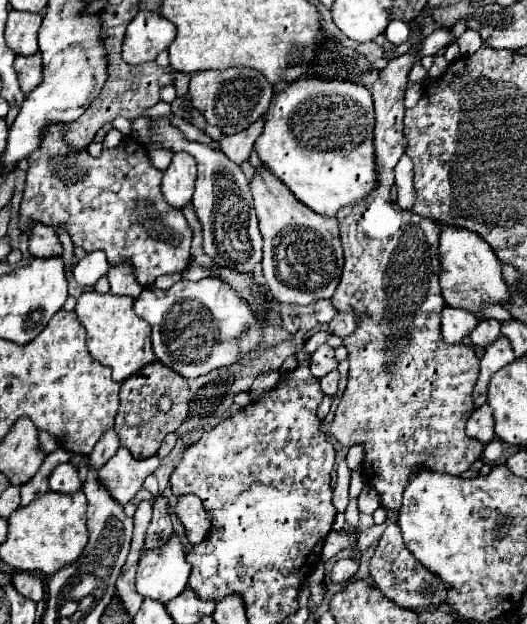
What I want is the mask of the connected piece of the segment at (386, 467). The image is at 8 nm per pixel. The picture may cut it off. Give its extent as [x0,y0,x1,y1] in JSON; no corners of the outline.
[323,23,483,509]

